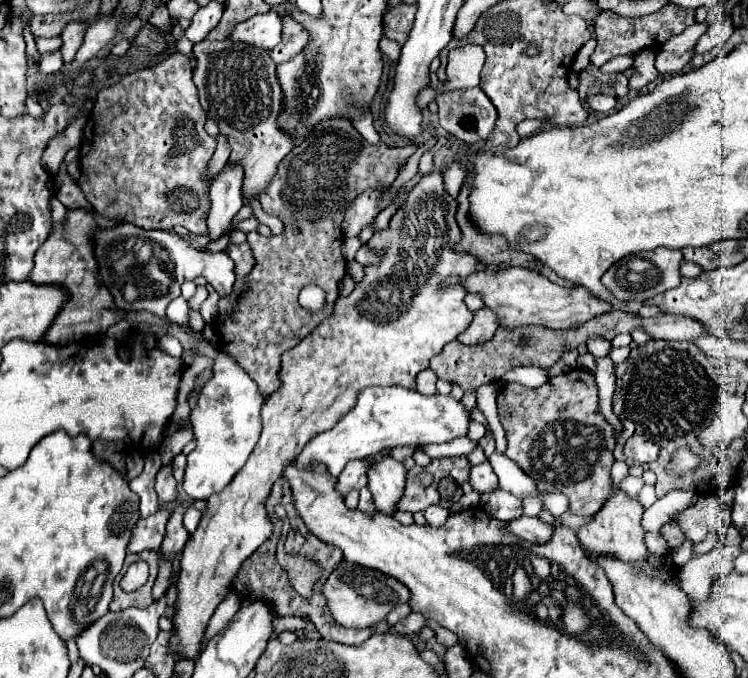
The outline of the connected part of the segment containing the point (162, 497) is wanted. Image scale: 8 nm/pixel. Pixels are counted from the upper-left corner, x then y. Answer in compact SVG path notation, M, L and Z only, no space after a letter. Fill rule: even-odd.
M163 466L157 474L157 484L155 484L155 490L157 490L157 496L159 496L159 506L165 506L165 504L171 504L179 498L177 494L177 482L171 474L171 466Z

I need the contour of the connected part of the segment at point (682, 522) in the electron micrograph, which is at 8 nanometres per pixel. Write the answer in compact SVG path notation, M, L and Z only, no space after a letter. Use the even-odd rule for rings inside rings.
M701 494L697 502L677 516L679 526L691 542L701 542L711 532L727 532L721 529L725 512L731 518L730 509L724 510L724 505L717 494Z

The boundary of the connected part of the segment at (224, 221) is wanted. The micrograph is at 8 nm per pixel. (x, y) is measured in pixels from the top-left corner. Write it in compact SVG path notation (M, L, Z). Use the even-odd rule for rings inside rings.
M227 162L221 174L217 174L211 182L211 212L207 218L211 240L223 234L231 218L243 206L243 196L239 196L239 188L243 188L243 172L239 172L235 164Z

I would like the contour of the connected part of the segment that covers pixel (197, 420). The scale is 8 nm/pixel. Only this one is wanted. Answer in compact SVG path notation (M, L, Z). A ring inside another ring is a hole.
M223 352L215 358L213 378L205 386L213 386L213 392L203 392L199 396L196 408L190 414L194 440L197 442L197 446L187 456L187 468L185 468L185 480L183 480L183 490L193 500L207 500L211 494L223 490L233 480L233 476L243 468L243 464L249 458L249 452L255 448L255 444L259 440L259 434L261 434L259 410L265 402L257 384L243 372L243 368L233 358L229 358L227 354L223 356Z

